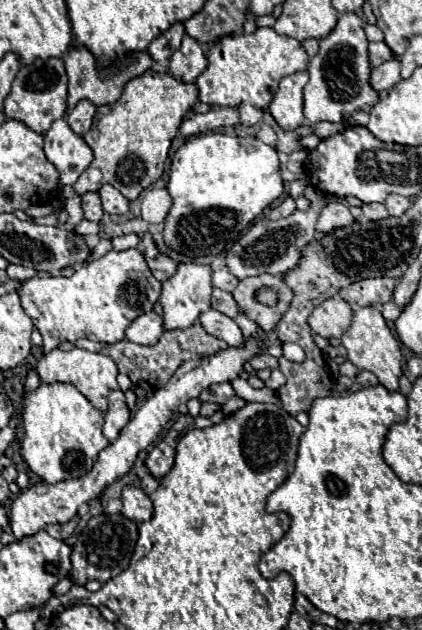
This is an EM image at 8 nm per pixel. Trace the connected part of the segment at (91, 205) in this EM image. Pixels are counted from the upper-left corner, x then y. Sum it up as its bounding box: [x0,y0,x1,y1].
[82,193,102,221]

